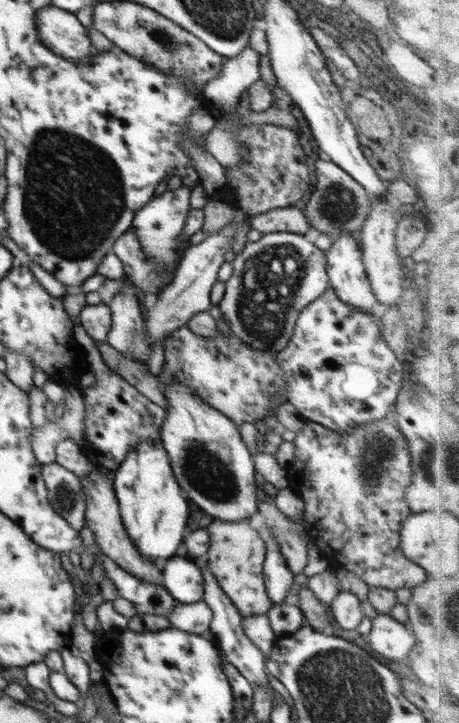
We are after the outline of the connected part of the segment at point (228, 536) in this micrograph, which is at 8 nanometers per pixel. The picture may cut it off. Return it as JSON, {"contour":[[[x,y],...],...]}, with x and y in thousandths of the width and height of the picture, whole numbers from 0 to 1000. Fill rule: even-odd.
{"contour":[[[545,716],[521,719],[519,722],[462,722],[453,730],[458,736],[458,761],[453,761],[453,783],[462,788],[462,794],[471,797],[475,808],[484,811],[484,816],[497,822],[497,827],[510,834],[519,846],[529,852],[553,852],[556,849],[580,851],[595,833],[584,824],[580,809],[575,806],[573,780],[577,776],[580,754],[562,736],[545,729]]]}

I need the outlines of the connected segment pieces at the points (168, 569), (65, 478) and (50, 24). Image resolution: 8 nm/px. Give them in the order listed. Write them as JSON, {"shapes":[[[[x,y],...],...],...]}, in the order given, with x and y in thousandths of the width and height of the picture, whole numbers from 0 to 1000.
{"shapes":[[[[397,765],[357,776],[351,783],[355,811],[388,834],[418,835],[440,830],[444,802],[431,783],[410,777]]],[[[122,639],[89,643],[109,700],[172,737],[185,729],[190,692],[176,661]]],[[[113,8],[89,11],[76,19],[76,40],[92,61],[163,89],[209,73],[187,37],[163,18]]]]}

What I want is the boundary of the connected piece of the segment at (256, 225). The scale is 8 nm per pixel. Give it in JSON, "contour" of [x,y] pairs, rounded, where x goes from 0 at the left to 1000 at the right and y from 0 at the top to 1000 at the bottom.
{"contour":[[[641,285],[593,289],[553,297],[540,308],[549,317],[575,324],[632,320],[662,325],[678,317],[678,310],[660,290]]]}

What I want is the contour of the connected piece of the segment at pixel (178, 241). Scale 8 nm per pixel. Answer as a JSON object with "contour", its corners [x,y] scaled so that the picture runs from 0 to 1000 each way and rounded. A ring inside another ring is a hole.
{"contour":[[[403,257],[362,261],[353,268],[331,272],[290,302],[283,317],[292,320],[296,328],[307,335],[312,344],[351,368],[351,372],[366,378],[370,387],[377,386],[383,368],[392,362],[403,346],[418,340],[412,331],[394,324],[403,311],[412,284],[414,261]],[[397,337],[401,344],[397,344]]]}

